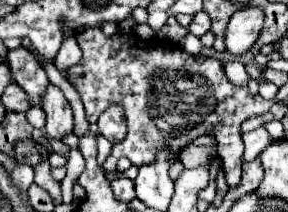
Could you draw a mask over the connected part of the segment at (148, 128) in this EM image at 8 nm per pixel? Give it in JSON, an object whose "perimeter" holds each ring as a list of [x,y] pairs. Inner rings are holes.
{"perimeter":[[[89,27],[83,33],[77,33],[79,47],[83,51],[83,57],[77,65],[67,69],[67,77],[71,85],[81,95],[81,101],[85,105],[85,113],[89,123],[97,123],[99,115],[109,105],[123,105],[123,113],[127,119],[127,135],[119,145],[113,145],[111,159],[117,161],[121,157],[127,157],[133,165],[149,165],[155,161],[155,155],[161,151],[169,151],[173,157],[177,157],[187,143],[195,141],[197,137],[211,133],[218,142],[218,155],[223,159],[223,169],[226,173],[226,181],[229,187],[237,187],[241,183],[241,155],[243,155],[243,141],[239,133],[241,121],[253,117],[253,115],[265,115],[271,101],[265,101],[261,95],[251,97],[247,89],[235,87],[225,77],[223,65],[217,59],[207,59],[203,63],[195,61],[187,51],[183,51],[179,45],[171,45],[163,39],[149,39],[143,41],[135,33],[131,35],[113,35],[111,39],[103,35],[101,27]]]}

